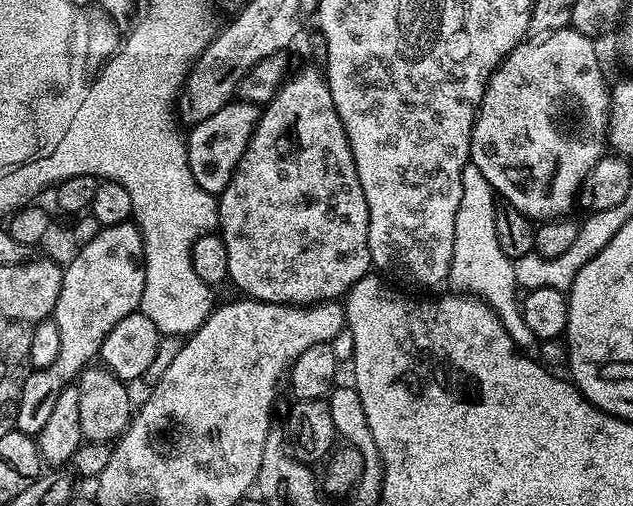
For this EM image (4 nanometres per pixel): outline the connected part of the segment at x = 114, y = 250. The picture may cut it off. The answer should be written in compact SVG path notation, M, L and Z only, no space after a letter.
M124 223L121 225L113 225L103 227L95 235L95 239L91 239L91 243L80 246L76 250L77 254L69 261L69 266L64 266L61 274L61 286L59 287L59 299L55 303L53 312L51 314L51 320L59 327L59 355L55 355L55 359L47 367L42 369L33 369L28 374L23 383L23 391L21 392L21 398L19 399L19 407L17 408L17 428L20 433L27 433L30 435L36 435L43 431L43 426L47 424L47 418L51 415L52 409L55 408L55 402L59 400L59 395L63 395L65 389L70 388L76 382L77 378L81 376L81 372L90 365L94 364L95 358L100 354L103 343L107 339L107 335L111 335L111 331L123 320L127 315L138 312L141 308L141 300L143 299L143 287L145 286L145 248L143 247L143 239L141 238L141 232L137 230L136 224Z

